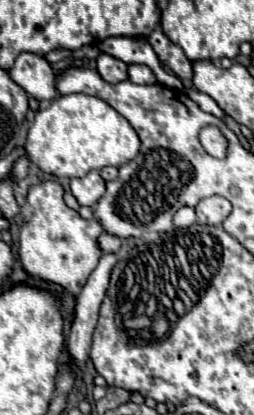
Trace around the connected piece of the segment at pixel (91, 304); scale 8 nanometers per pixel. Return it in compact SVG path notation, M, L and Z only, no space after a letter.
M102 254L96 270L90 274L88 282L84 284L80 296L76 298L76 320L72 322L70 334L68 334L68 354L70 364L84 364L90 352L92 334L98 320L100 304L106 296L110 272L116 264L116 254Z

